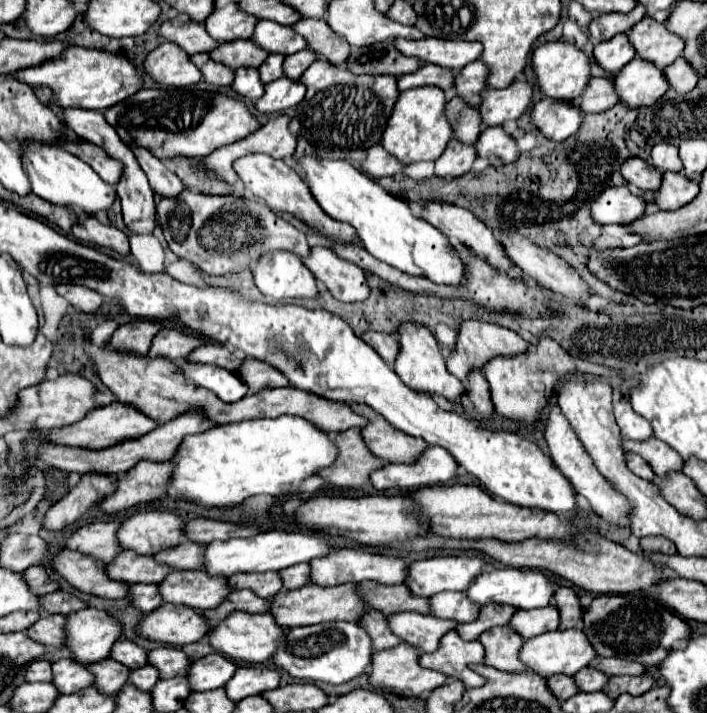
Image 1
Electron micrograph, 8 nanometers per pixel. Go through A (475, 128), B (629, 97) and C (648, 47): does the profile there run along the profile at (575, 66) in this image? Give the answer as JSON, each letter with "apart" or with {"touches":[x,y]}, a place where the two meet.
{"A":"apart","B":"apart","C":"apart"}

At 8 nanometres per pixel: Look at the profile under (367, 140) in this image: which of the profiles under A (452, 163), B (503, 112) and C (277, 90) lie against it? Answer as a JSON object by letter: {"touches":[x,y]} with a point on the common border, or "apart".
{"A":"apart","B":"apart","C":{"touches":[305,91]}}

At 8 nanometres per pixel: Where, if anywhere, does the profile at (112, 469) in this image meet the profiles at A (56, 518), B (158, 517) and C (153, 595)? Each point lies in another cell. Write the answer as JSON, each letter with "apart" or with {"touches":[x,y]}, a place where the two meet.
{"A":{"touches":[96,473]},"B":"apart","C":"apart"}

